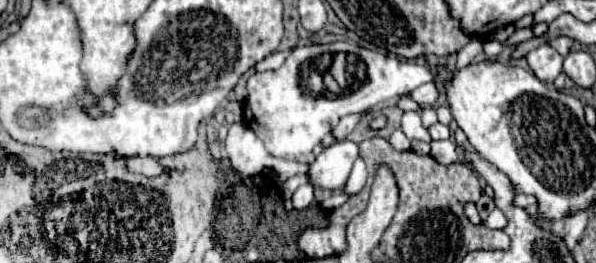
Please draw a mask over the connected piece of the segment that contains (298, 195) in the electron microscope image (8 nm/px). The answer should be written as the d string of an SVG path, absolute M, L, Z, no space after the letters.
M310 184L300 186L300 188L294 192L294 196L292 196L292 202L294 202L294 208L296 208L296 210L308 208L308 206L312 204L312 200L314 200L314 188L312 188Z

